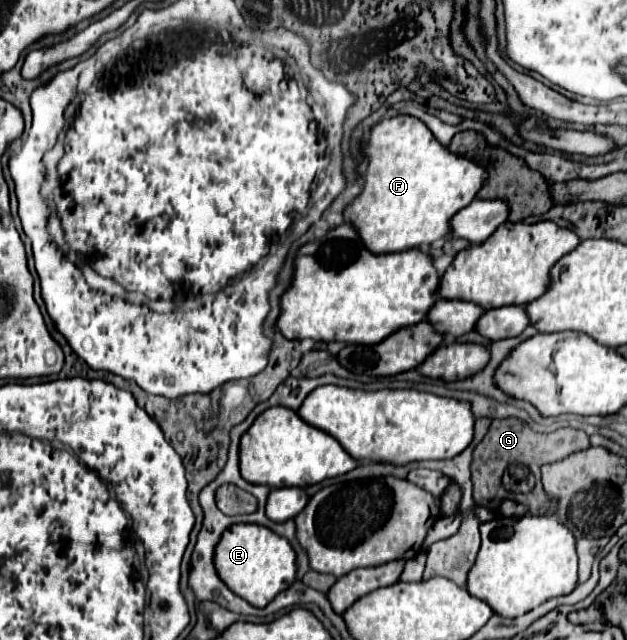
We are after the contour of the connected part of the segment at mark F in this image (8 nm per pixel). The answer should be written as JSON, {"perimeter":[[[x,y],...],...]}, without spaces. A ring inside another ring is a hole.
{"perimeter":[[[412,116],[384,118],[376,126],[372,126],[368,142],[362,144],[362,154],[368,160],[364,186],[362,192],[344,208],[344,222],[350,222],[352,228],[360,232],[364,246],[376,254],[402,252],[422,244],[428,246],[438,238],[450,236],[448,220],[476,198],[476,192],[486,180],[486,172],[478,164],[452,154],[432,136],[432,132],[420,120]]]}

